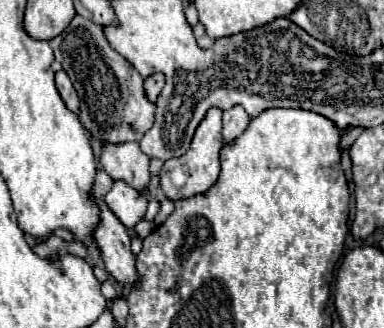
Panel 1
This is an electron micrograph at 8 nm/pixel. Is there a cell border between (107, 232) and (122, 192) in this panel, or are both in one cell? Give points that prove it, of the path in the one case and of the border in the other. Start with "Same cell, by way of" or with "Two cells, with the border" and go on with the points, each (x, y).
Two cells, with the border (102, 199), (111, 209), (111, 212), (123, 223), (123, 226), (131, 232)

